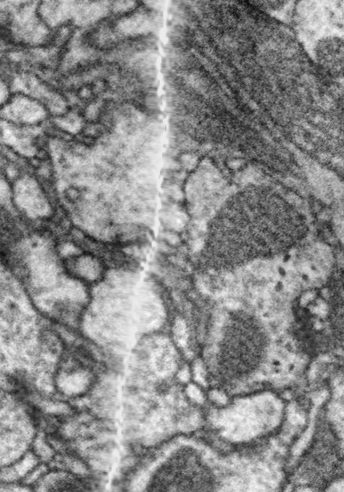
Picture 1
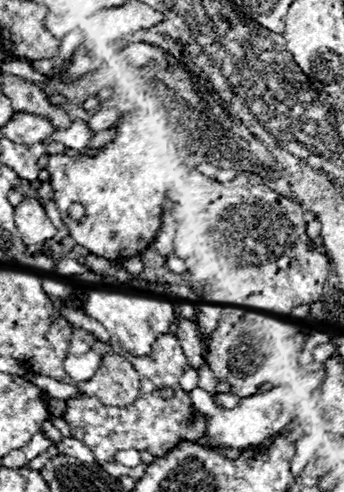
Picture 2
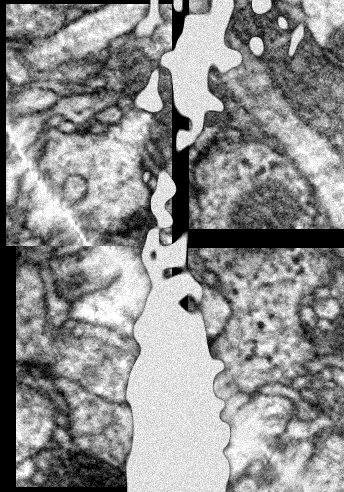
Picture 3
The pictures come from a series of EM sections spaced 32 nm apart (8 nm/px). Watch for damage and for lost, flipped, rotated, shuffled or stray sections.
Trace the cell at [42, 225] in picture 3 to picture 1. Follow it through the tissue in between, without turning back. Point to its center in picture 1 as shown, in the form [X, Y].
[29, 194]

